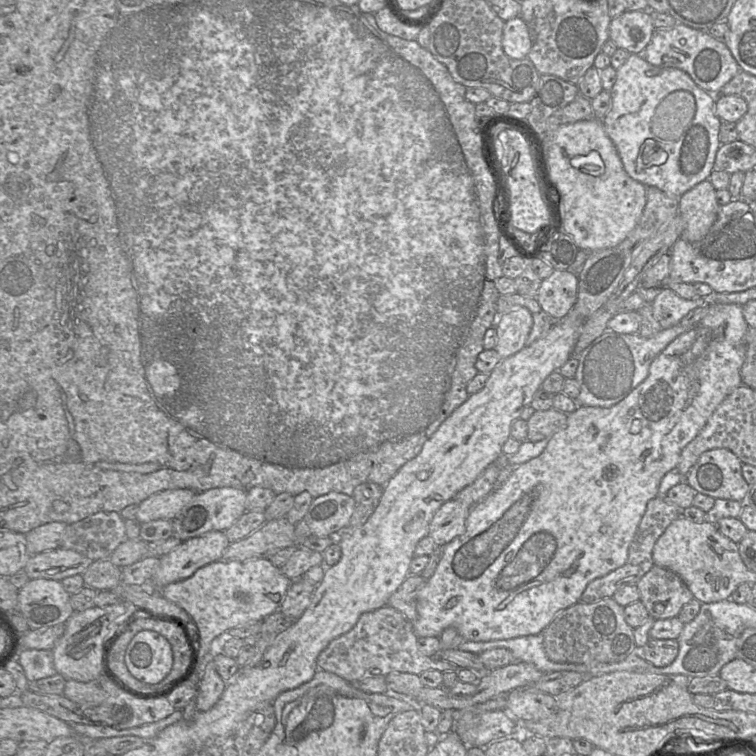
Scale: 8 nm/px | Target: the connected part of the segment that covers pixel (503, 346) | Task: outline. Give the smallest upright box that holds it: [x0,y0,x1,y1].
[494,307,532,359]

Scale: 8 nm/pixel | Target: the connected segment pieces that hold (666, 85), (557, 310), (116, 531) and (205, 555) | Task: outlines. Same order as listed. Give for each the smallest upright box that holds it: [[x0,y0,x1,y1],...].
[[602,54,722,198],[536,270,578,320],[60,512,125,561],[148,531,230,589]]

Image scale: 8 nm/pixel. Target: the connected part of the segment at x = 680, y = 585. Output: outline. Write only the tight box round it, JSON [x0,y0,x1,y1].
[636,565,694,620]

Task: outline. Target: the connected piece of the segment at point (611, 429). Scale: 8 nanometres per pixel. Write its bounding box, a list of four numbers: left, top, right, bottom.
[412,305,748,642]

